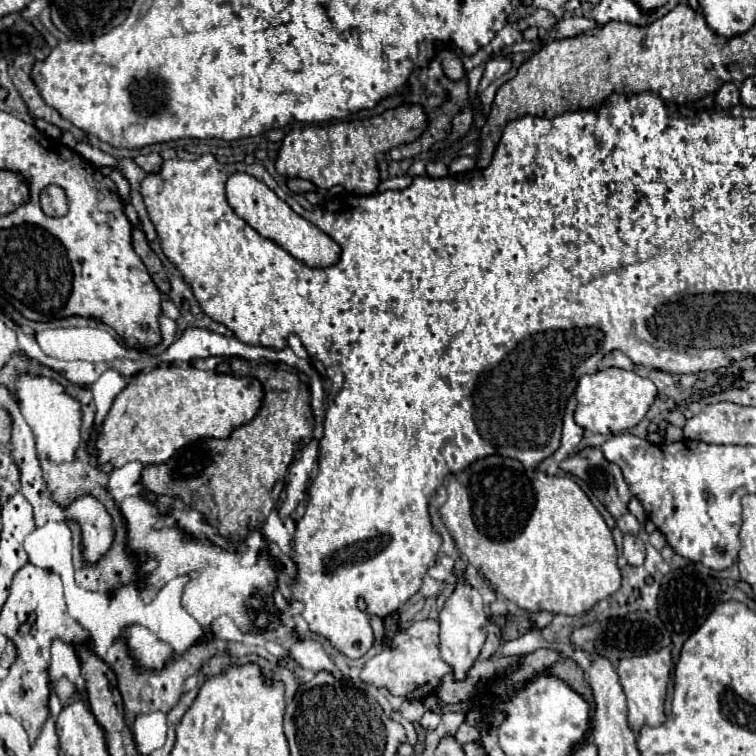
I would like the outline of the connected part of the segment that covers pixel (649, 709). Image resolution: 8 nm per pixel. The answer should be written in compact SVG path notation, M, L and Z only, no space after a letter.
M669 647L662 648L653 654L639 656L639 658L623 658L623 662L619 662L617 674L619 674L619 682L621 682L625 696L627 696L629 726L633 732L639 734L639 730L643 726L661 726L665 722L663 704L665 704L672 668L673 661Z

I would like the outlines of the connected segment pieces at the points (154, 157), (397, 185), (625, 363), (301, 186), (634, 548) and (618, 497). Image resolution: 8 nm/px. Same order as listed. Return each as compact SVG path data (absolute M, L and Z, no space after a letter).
M147 154L147 156L137 156L135 162L147 172L147 174L153 174L153 172L159 172L161 164L163 164L163 158L159 154Z
M397 176L397 178L389 178L385 182L379 184L379 192L383 190L405 190L411 184L411 176Z
M611 352L611 354L607 354L603 360L601 360L601 366L603 368L611 368L611 366L615 366L615 368L623 368L623 370L633 370L633 362L623 354L623 352Z
M289 178L287 180L287 186L289 186L291 192L297 192L297 194L305 194L305 192L317 190L309 180L301 180L301 178Z
M627 534L627 536L625 536L623 556L627 558L627 562L629 562L631 566L641 566L641 564L643 564L643 560L645 560L645 546L643 546L643 542L639 540L639 536L633 536L633 534Z
M601 448L579 450L577 454L565 458L559 466L561 470L589 484L597 500L609 510L615 520L627 512L627 502L631 500L629 486L621 474L621 468L605 460Z

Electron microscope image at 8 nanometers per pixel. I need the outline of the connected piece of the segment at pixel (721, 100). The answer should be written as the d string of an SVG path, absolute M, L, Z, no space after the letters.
M733 82L723 84L723 86L715 92L715 102L717 102L717 106L721 106L721 108L733 108L735 104L739 104L739 88L737 88L737 84L733 84Z

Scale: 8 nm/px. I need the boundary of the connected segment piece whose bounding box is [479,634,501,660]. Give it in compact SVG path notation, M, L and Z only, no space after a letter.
M489 634L485 646L483 646L481 654L479 654L479 660L489 660L489 658L499 650L499 642L501 642L501 640L499 640L495 634Z

